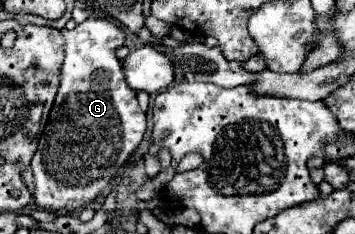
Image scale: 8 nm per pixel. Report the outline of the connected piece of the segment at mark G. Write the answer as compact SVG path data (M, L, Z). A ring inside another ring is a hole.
M86 19L72 31L60 29L64 37L64 63L60 69L60 85L56 93L50 119L40 137L38 151L30 163L34 173L34 203L50 211L76 211L84 209L110 185L118 169L128 161L140 145L146 131L146 115L138 107L136 93L126 85L122 67L114 49L124 45L124 31L106 19Z

